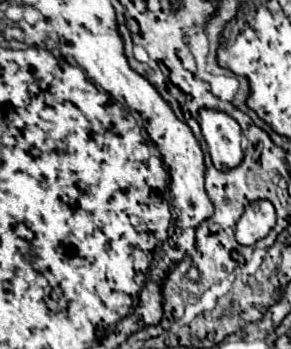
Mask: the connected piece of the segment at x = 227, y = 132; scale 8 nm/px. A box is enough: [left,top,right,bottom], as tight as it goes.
[199,110,243,170]

